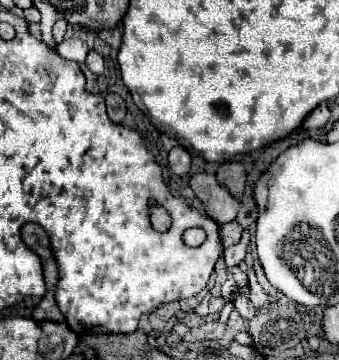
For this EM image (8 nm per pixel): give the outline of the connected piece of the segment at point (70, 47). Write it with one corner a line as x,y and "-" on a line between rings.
70,38
70,40
62,40
56,48
56,52
66,58
66,60
74,60
74,62
84,62
86,60
86,54
88,54
88,48
86,44
80,40
80,38

